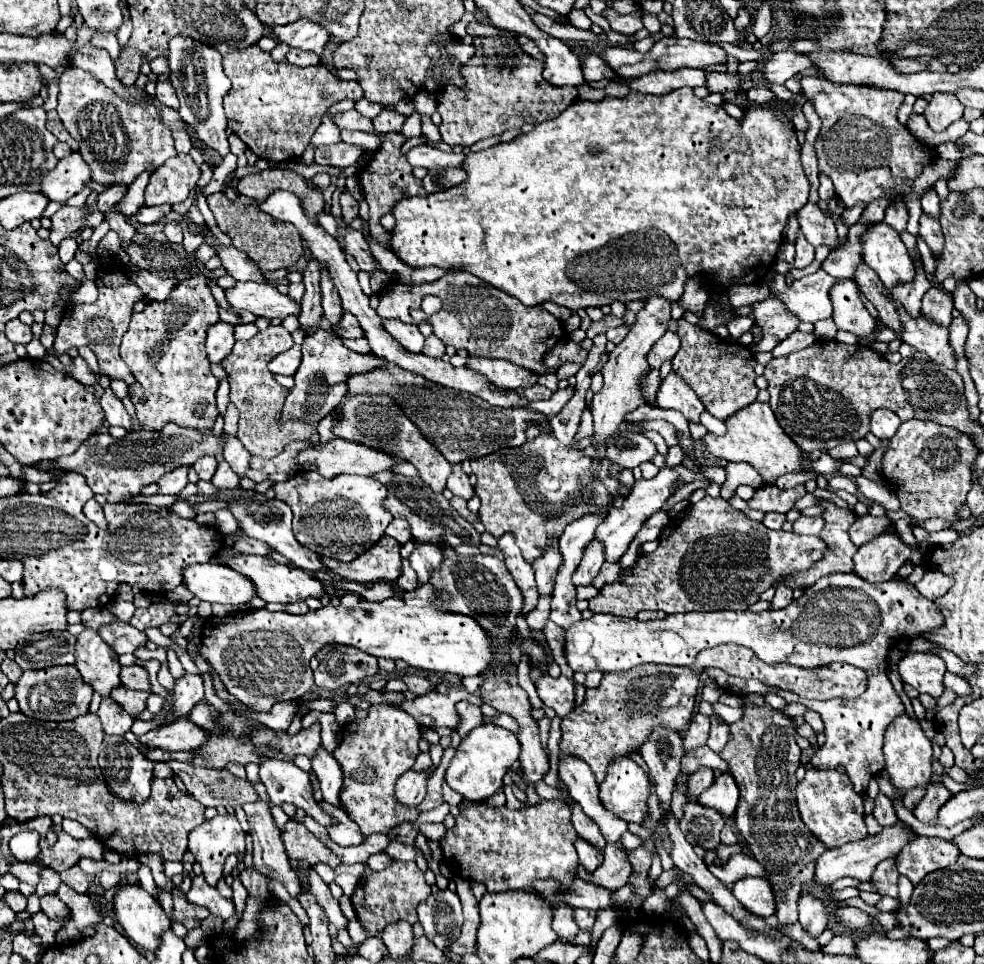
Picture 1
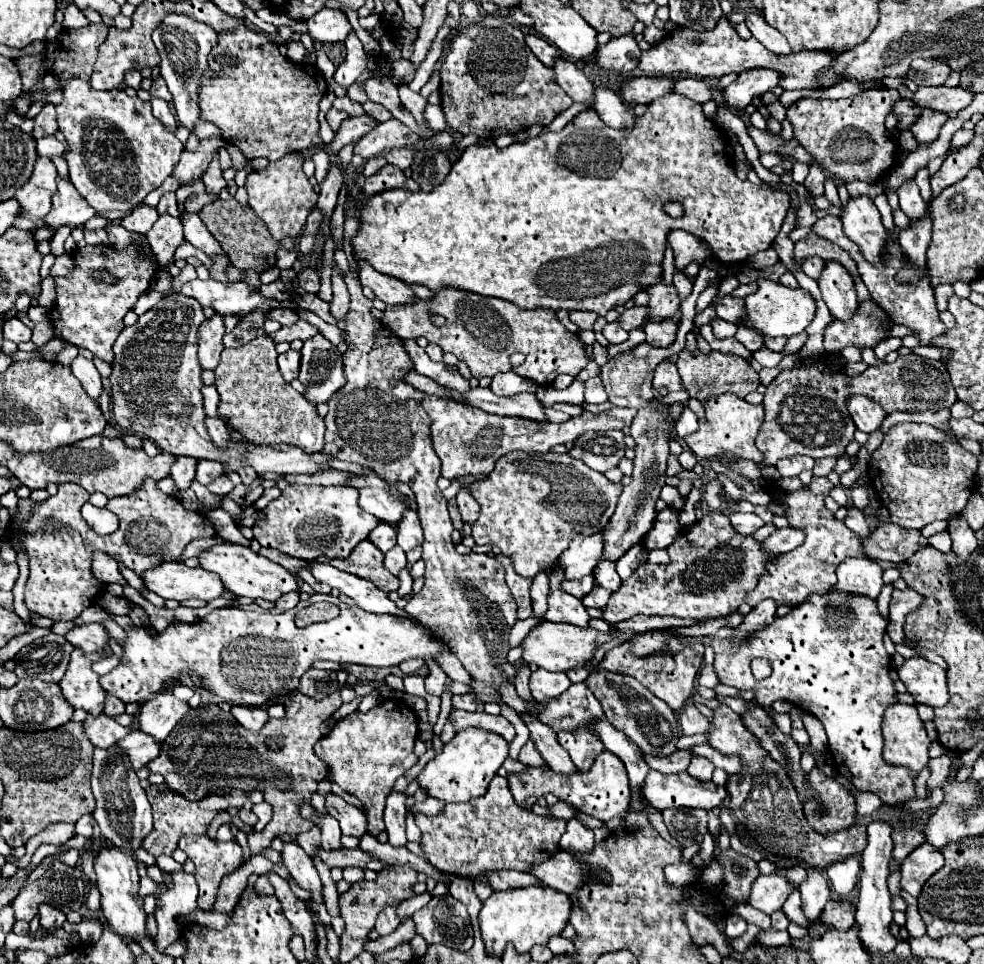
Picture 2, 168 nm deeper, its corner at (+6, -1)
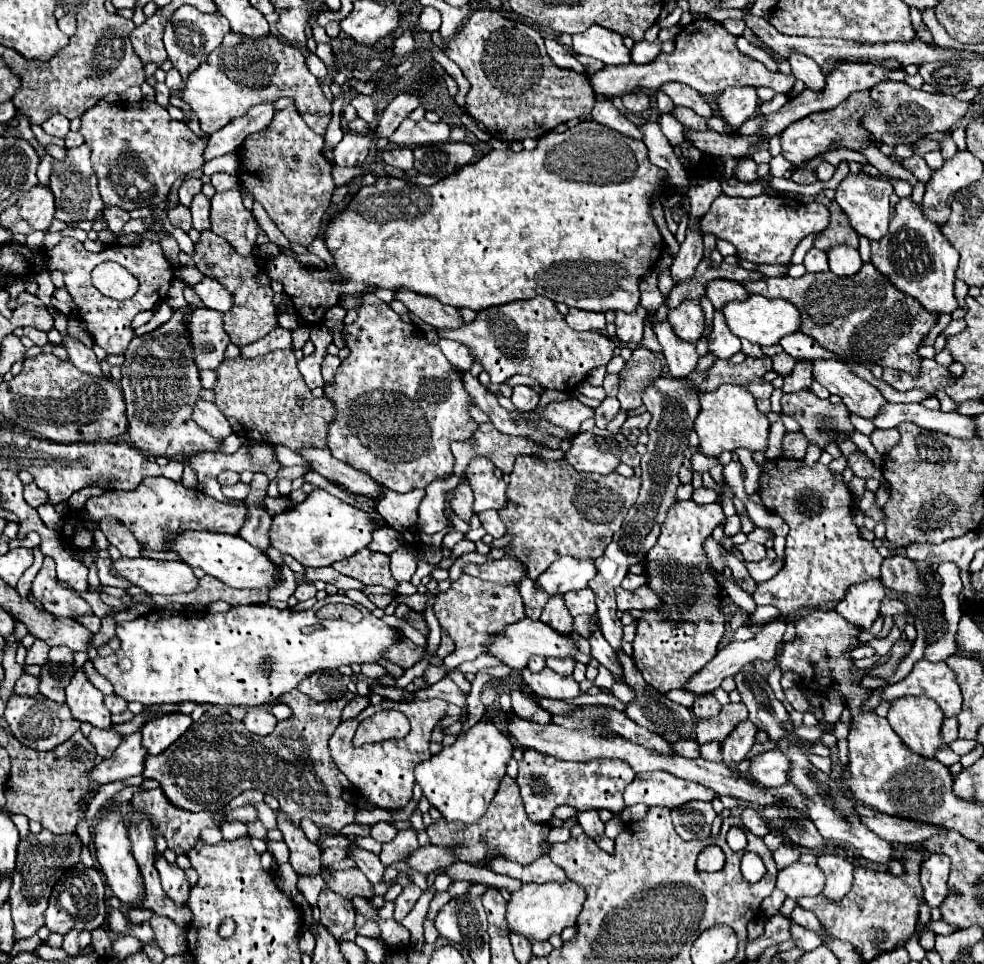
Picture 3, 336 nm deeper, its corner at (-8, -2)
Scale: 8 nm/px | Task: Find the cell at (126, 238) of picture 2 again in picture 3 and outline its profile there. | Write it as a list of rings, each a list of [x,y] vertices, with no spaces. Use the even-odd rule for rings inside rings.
[[[104,208],[104,218],[108,220],[108,228],[114,232],[114,234],[120,234],[124,224],[128,222],[128,212],[126,210],[120,210],[120,208]]]

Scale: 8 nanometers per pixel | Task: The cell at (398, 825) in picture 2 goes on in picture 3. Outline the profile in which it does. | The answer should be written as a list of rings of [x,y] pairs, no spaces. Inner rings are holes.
[[[406,828],[406,830],[400,830],[392,842],[382,844],[380,860],[384,866],[390,866],[392,862],[402,860],[416,848],[418,848],[418,834],[414,828]]]

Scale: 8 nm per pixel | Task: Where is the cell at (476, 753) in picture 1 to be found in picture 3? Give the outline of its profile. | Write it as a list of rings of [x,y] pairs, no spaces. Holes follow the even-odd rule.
[[[492,722],[474,724],[452,746],[442,748],[440,754],[416,766],[416,782],[422,786],[422,794],[438,808],[450,822],[460,820],[466,824],[476,822],[488,810],[500,778],[506,774],[506,766],[512,758],[514,744]]]

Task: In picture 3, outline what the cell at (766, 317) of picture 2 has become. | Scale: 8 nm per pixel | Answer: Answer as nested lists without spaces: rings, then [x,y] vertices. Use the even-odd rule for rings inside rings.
[[[754,294],[754,296],[748,296],[744,302],[728,302],[722,314],[726,316],[726,322],[732,334],[736,334],[738,338],[746,338],[760,346],[778,344],[782,336],[788,336],[800,330],[800,310],[796,310],[792,302],[786,302],[782,298],[770,300],[770,298]]]

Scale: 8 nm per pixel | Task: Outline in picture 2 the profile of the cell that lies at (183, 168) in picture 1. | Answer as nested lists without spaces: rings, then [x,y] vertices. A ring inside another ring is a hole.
[[[208,137],[202,139],[196,151],[184,151],[178,165],[174,167],[174,177],[182,179],[182,183],[196,181],[210,165],[214,153],[224,145],[222,137]]]

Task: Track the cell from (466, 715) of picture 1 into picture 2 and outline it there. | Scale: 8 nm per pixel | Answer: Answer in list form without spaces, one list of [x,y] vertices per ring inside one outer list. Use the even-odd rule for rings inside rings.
[[[466,693],[466,695],[454,695],[452,697],[452,705],[456,709],[462,709],[462,711],[476,711],[478,705],[476,705],[476,699],[472,693]]]

